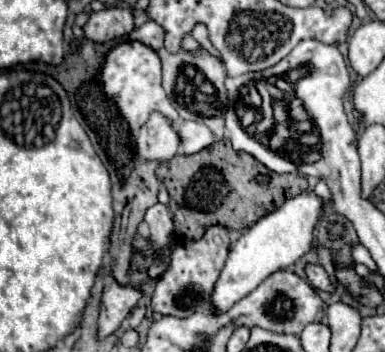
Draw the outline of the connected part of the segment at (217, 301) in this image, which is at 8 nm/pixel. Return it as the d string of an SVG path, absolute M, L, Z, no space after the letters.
M299 194L287 200L283 206L279 206L275 212L263 216L247 232L243 232L241 238L231 246L225 268L221 270L221 276L213 288L211 306L215 308L215 314L227 312L235 302L245 298L251 290L255 290L269 274L287 268L305 252L309 252L313 228L319 220L319 212L323 206L325 204L319 196Z

